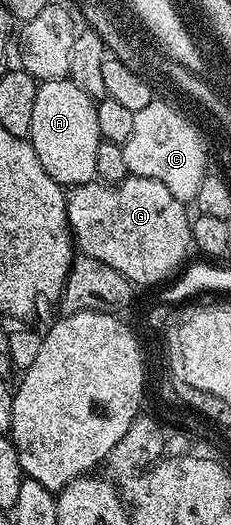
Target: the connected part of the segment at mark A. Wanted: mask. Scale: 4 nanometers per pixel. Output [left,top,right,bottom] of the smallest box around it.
[29,79,102,187]

